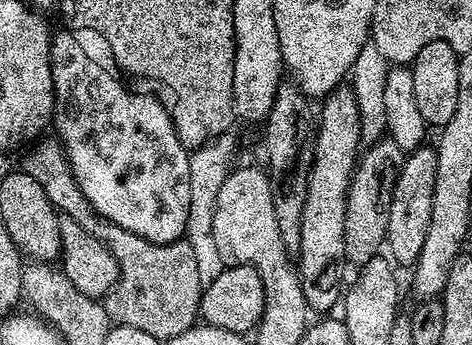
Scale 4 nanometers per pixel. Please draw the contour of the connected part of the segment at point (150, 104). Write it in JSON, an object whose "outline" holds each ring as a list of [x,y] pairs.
{"outline":[[[54,32],[49,39],[51,79],[53,80],[53,119],[55,136],[65,148],[71,171],[87,203],[103,219],[131,231],[151,243],[171,243],[185,237],[185,224],[191,207],[190,150],[183,147],[169,118],[164,100],[132,93],[116,81],[69,33]]]}

